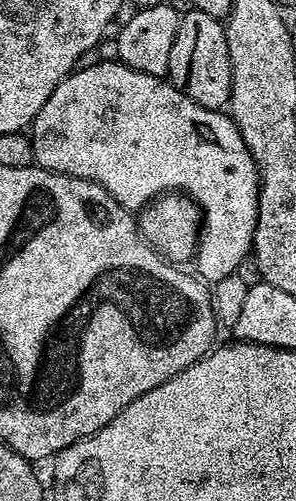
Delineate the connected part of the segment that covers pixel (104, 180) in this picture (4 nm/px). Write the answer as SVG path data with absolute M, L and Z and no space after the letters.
M100 59L96 63L97 65L88 66L85 64L83 67L69 73L62 83L58 83L58 87L54 87L54 95L50 95L50 99L46 99L42 111L38 111L38 115L30 126L35 164L41 169L49 169L51 173L65 173L68 177L81 177L87 181L98 183L122 208L129 211L144 209L150 201L159 197L167 189L187 194L199 205L202 214L202 228L194 258L194 266L196 265L197 269L195 269L195 272L208 283L215 283L233 276L239 263L252 252L252 240L254 239L256 220L258 219L260 172L256 169L256 161L250 155L250 151L231 116L227 112L218 109L207 109L198 103L194 103L194 99L190 99L183 91L177 89L171 80L146 75L142 71L134 71L130 66L120 64L119 60L104 61Z

